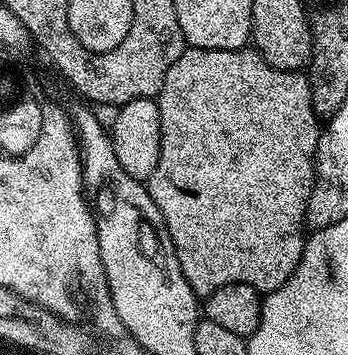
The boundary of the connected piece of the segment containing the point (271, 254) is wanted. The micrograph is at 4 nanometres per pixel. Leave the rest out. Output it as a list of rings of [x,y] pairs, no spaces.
[[[245,47],[242,49],[193,49],[185,48],[182,55],[178,55],[178,63],[174,63],[174,67],[170,67],[170,71],[166,71],[166,79],[162,83],[162,91],[158,98],[160,107],[160,150],[158,151],[158,167],[154,167],[154,171],[148,177],[146,182],[148,193],[154,199],[154,203],[158,207],[158,211],[162,211],[162,219],[168,228],[168,237],[174,243],[176,254],[178,255],[178,263],[182,267],[182,275],[186,275],[186,283],[190,283],[190,287],[196,292],[197,298],[203,299],[209,297],[214,291],[218,291],[218,287],[226,287],[226,283],[246,283],[250,287],[254,287],[262,295],[273,293],[278,287],[282,287],[282,283],[286,283],[286,279],[292,277],[292,272],[298,267],[298,263],[302,259],[302,251],[306,240],[306,218],[308,215],[308,200],[312,194],[312,188],[316,182],[316,148],[320,142],[320,134],[322,132],[321,118],[317,117],[314,111],[314,103],[312,102],[312,88],[308,82],[307,76],[303,72],[293,71],[291,69],[275,69],[270,67],[270,63],[266,63],[266,59],[262,59],[262,55],[256,52],[255,48]]]

